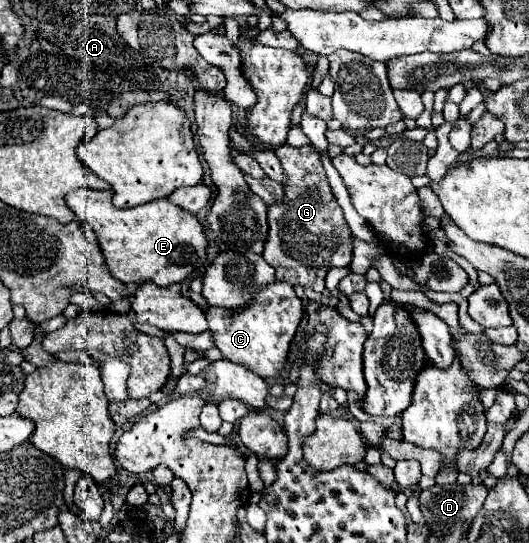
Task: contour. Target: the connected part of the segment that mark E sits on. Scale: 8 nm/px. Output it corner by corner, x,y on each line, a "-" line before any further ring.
77,189
71,191
65,201
81,223
95,229
105,263
115,279
123,283
153,281
161,287
183,283
195,269
207,265
209,239
199,219
171,203
169,199
151,201
133,209
117,209
111,203
113,191

